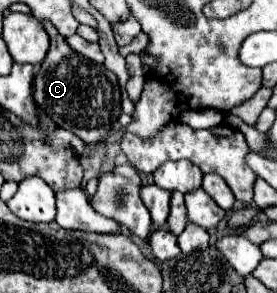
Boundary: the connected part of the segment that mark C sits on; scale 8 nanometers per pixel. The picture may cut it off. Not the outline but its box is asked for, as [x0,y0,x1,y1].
[34,20,122,144]

